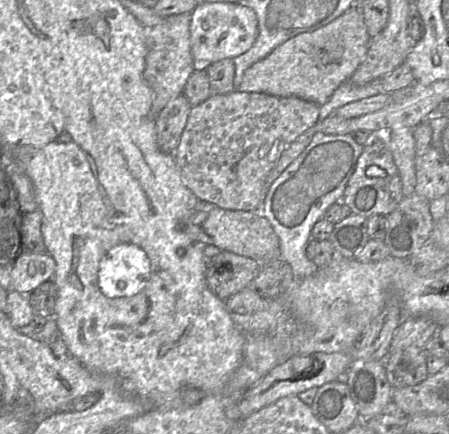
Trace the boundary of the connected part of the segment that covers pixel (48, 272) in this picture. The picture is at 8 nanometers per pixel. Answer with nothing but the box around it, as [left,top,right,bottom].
[12,251,55,294]

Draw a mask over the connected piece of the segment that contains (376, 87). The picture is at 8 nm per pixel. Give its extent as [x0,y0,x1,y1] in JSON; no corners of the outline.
[319,80,384,120]

